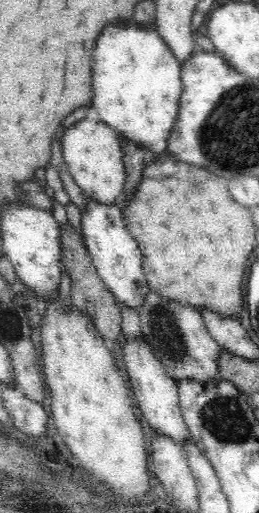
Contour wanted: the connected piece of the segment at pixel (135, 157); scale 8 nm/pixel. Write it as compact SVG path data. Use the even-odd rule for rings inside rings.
M121 138L121 146L123 146L123 162L127 168L127 184L125 184L125 190L119 196L119 200L115 200L115 206L119 206L119 208L123 208L125 202L135 194L135 190L141 182L141 176L143 176L143 168L149 162L149 160L145 160L145 150L125 142L123 138Z

